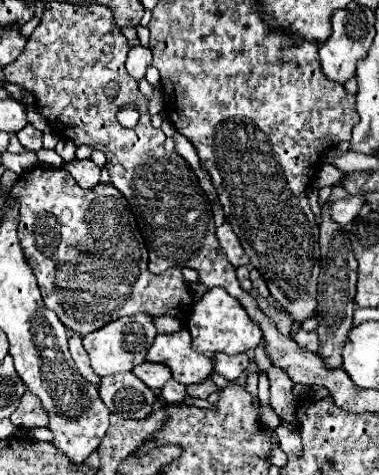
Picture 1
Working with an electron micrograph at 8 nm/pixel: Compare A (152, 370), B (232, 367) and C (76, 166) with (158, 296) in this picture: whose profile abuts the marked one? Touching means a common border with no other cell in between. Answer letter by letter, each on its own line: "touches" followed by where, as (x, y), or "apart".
A: apart
B: apart
C: touches (77, 182)

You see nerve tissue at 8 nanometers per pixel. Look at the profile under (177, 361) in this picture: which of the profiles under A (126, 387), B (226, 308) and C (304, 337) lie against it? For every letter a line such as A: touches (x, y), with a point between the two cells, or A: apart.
A: apart
B: touches (191, 341)
C: apart

